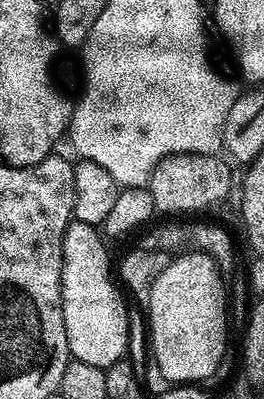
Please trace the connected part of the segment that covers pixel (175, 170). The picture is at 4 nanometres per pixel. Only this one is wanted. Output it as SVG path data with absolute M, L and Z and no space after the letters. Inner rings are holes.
M172 155L161 162L152 173L147 189L154 197L157 213L164 216L192 216L220 202L225 203L234 175L231 163L219 155Z

